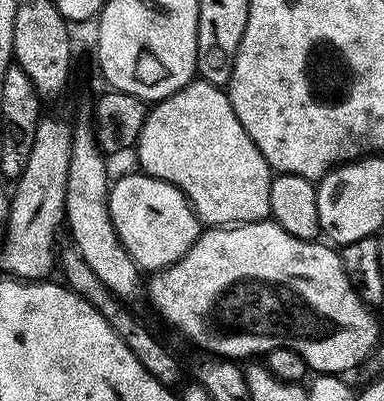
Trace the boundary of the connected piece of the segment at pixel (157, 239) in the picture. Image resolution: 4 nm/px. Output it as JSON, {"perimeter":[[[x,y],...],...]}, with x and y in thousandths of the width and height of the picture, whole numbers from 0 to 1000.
{"perimeter":[[[354,429],[286,456],[279,516],[289,556],[336,638],[372,678],[411,678],[471,648],[503,618],[523,556],[497,504],[451,459]]]}

